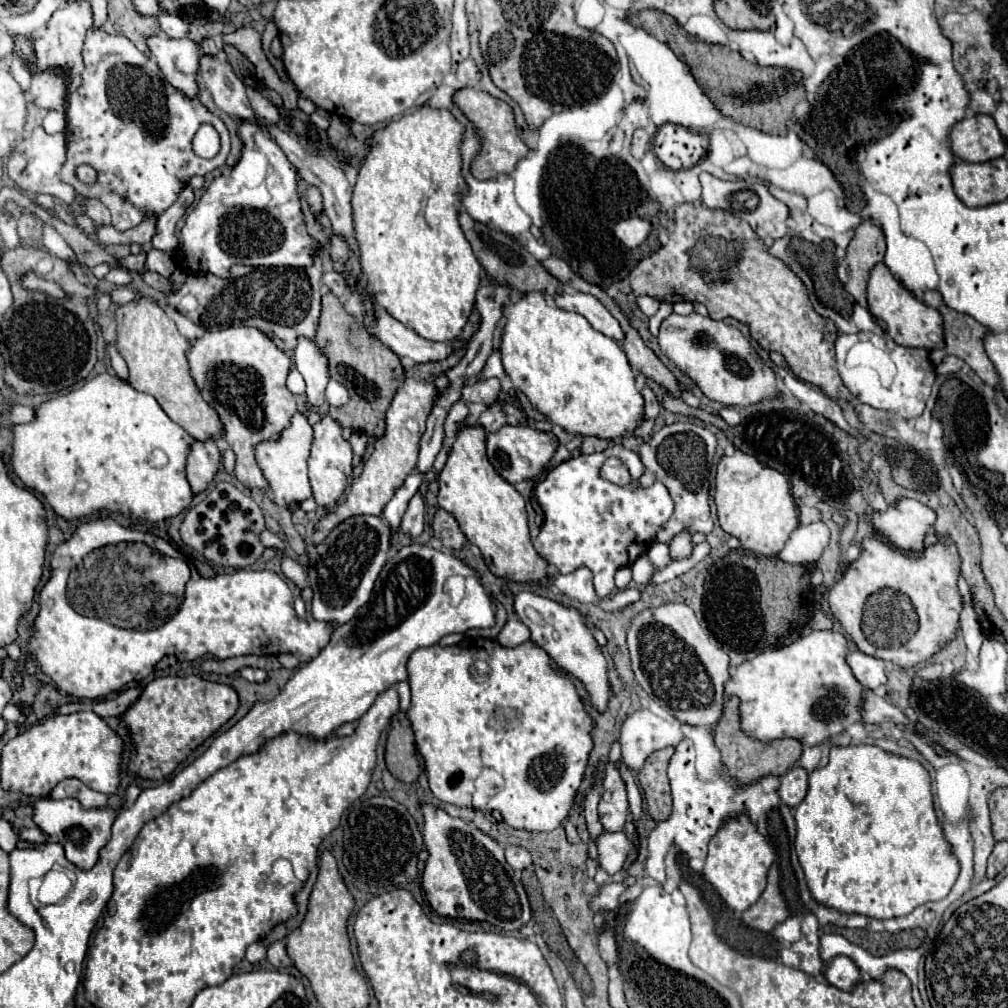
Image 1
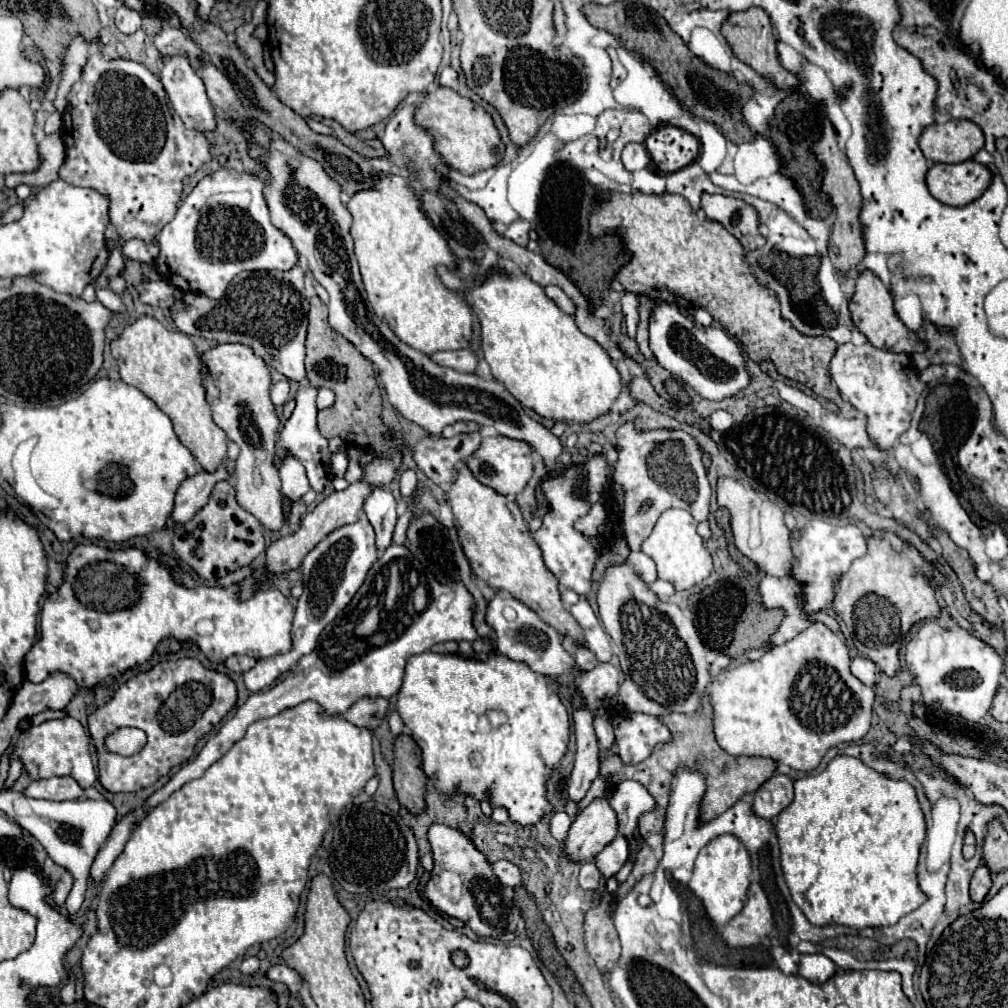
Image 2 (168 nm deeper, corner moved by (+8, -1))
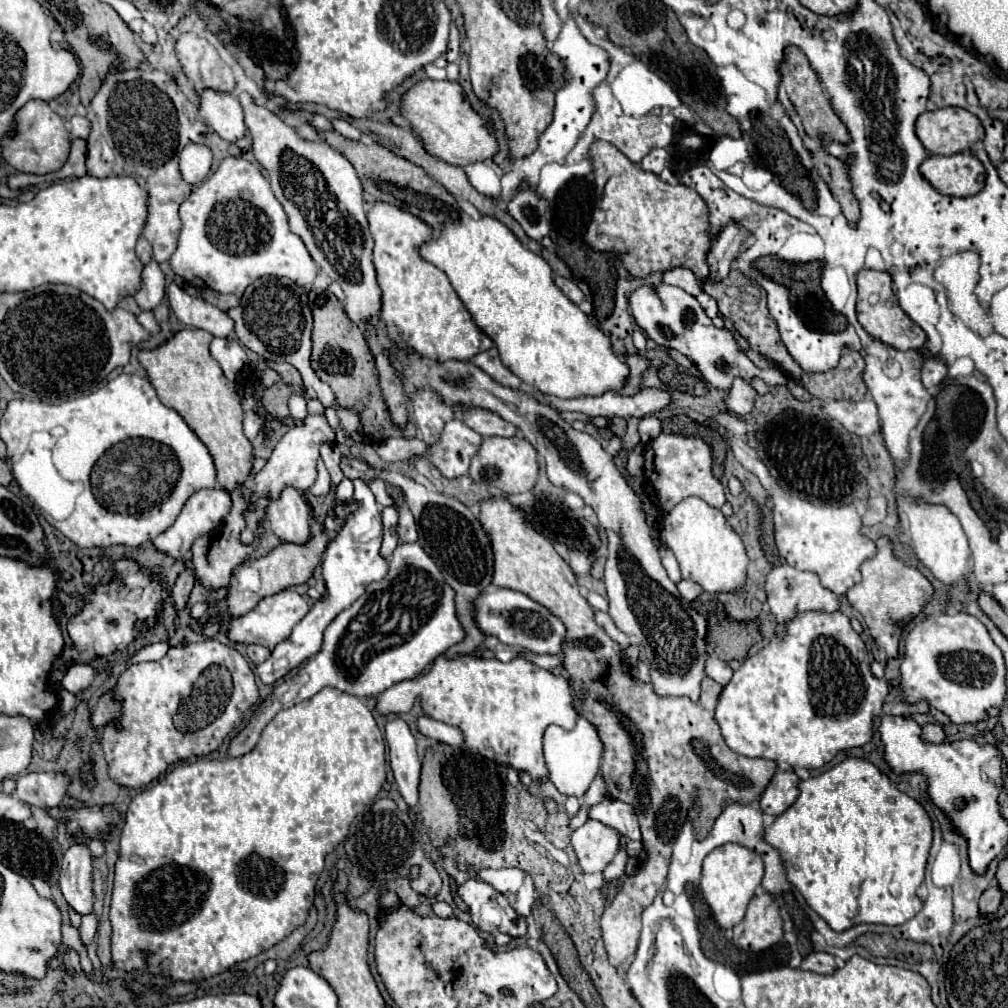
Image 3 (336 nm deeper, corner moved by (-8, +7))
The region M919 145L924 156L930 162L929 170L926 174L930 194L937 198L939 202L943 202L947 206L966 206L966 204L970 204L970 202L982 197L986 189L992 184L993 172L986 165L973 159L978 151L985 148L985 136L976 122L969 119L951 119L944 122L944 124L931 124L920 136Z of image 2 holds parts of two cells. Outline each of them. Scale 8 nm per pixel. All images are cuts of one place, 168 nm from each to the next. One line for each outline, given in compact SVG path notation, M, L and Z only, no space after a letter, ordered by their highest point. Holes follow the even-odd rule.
M951 119L928 126L919 145L930 163L959 164L973 159L985 148L985 136L976 122Z
M974 159L959 164L930 163L926 182L939 202L961 207L982 197L993 182L993 172Z

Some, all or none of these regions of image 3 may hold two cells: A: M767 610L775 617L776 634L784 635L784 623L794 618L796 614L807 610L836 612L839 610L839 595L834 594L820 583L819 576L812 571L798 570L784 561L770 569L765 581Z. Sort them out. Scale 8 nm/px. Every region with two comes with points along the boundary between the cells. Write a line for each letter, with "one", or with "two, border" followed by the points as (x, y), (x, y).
A: one

